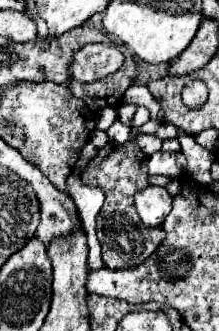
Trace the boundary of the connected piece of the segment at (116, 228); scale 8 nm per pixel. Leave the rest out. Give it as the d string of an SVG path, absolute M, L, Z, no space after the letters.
M112 141L106 147L102 147L98 151L98 155L84 167L82 183L90 185L90 187L100 187L104 191L104 195L106 195L106 201L104 201L104 205L102 205L102 209L98 213L98 221L96 221L98 223L96 231L98 231L98 241L102 245L104 265L108 265L108 269L134 269L134 267L140 267L158 249L158 245L164 239L164 231L158 229L158 227L148 229L140 221L140 217L138 217L138 213L136 213L136 209L132 205L134 193L148 187L148 157L146 157L146 153L136 145L136 141L128 141L128 143L122 143L122 145Z

